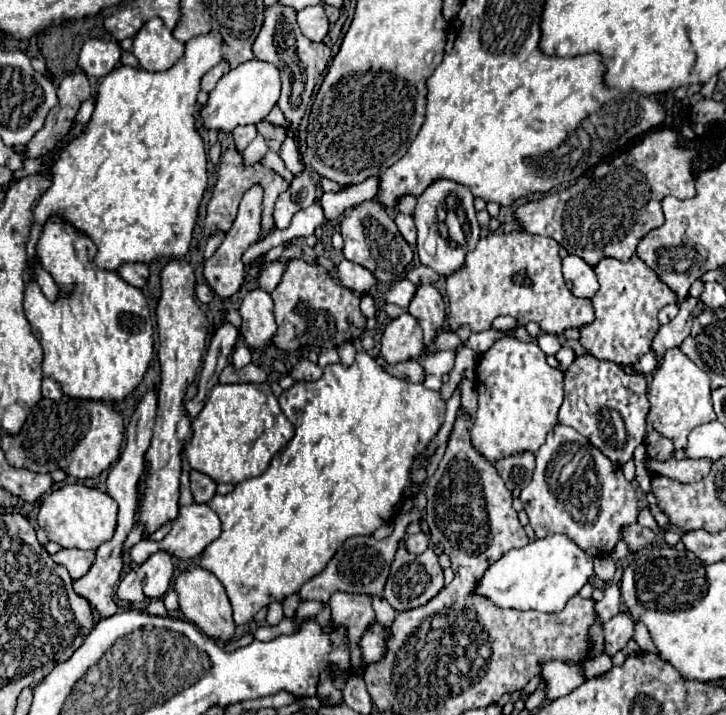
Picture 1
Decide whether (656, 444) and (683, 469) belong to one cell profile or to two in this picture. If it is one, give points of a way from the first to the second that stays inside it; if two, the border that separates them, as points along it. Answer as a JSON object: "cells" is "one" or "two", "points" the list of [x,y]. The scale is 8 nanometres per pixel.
{"cells":"two","points":[[646,459],[656,460],[662,463],[665,463],[667,460],[675,459]]}

